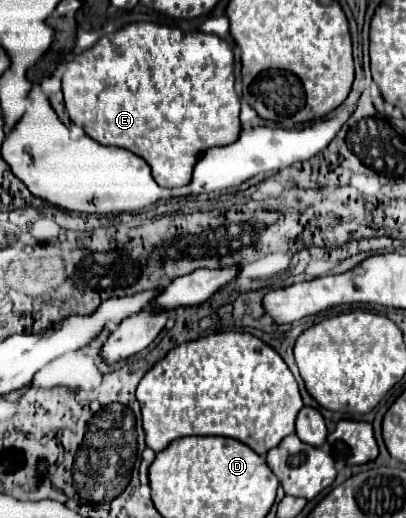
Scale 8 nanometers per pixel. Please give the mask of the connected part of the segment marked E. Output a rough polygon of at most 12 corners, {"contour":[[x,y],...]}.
{"contour":[[77,25],[70,121],[184,187],[240,137],[218,35]]}

